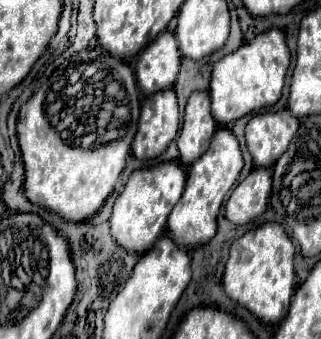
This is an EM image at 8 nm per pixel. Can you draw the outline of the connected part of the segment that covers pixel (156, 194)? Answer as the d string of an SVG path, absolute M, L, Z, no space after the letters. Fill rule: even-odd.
M164 161L148 169L136 169L130 175L124 191L120 193L112 209L110 231L114 241L124 249L130 249L130 253L148 251L156 243L156 239L166 231L168 213L180 199L184 183L186 183L186 173L178 161Z

